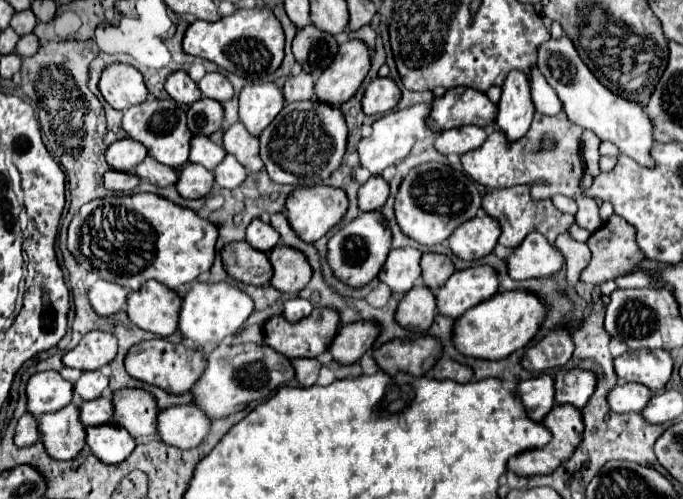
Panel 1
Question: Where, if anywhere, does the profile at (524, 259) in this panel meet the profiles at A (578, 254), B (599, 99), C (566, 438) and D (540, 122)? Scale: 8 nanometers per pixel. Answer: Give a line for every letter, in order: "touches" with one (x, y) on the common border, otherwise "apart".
A: touches (561, 253)
B: apart
C: apart
D: apart

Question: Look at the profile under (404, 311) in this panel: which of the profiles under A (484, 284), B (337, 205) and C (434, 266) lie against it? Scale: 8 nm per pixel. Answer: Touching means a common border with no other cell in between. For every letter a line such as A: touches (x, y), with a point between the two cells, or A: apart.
A: touches (435, 302)
B: apart
C: touches (428, 288)

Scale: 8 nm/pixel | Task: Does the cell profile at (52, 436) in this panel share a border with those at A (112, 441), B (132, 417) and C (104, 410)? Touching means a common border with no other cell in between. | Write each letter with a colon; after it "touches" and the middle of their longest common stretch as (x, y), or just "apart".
A: touches (84, 438)
B: apart
C: touches (78, 417)

